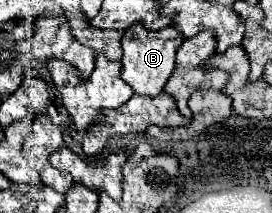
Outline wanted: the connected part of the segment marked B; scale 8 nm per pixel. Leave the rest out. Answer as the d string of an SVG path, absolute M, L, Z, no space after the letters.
M135 23L133 27L129 27L125 31L125 35L121 39L121 45L123 45L121 77L123 77L123 81L127 81L137 95L149 95L149 97L159 95L163 91L163 85L169 81L169 77L175 69L175 53L183 41L185 41L185 37L181 35L181 31L177 31L171 25L165 29L151 31L143 23Z

